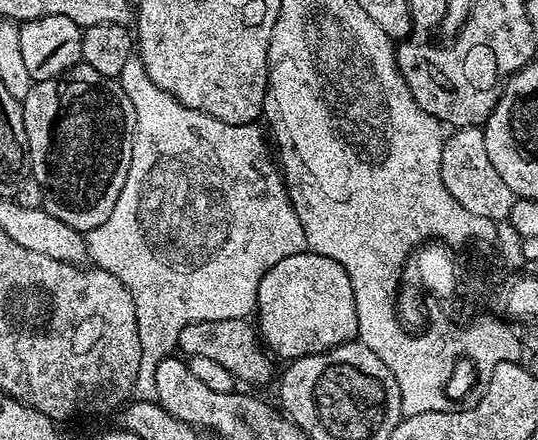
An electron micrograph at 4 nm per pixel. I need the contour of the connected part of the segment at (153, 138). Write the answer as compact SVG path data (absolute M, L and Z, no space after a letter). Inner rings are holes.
M135 54L129 58L129 62L125 62L125 67L121 69L121 74L117 79L121 90L125 90L125 98L129 98L129 102L133 102L133 110L135 111L133 158L129 158L129 174L125 174L125 186L121 186L121 194L117 198L117 206L113 206L113 214L109 214L109 218L105 218L105 222L101 222L101 226L86 233L85 239L90 263L116 276L120 283L133 294L133 302L137 310L137 334L141 338L141 366L137 374L134 395L140 400L154 401L155 371L166 356L172 355L176 351L178 331L187 323L196 323L198 320L250 317L256 311L259 303L261 278L265 278L267 271L273 266L277 266L277 262L281 262L281 258L289 258L298 252L306 252L308 247L305 230L301 226L301 218L297 218L297 214L293 210L291 199L287 196L287 185L272 153L271 156L267 153L267 144L263 141L264 129L258 123L230 124L229 122L221 122L201 110L193 110L189 106L185 106L173 94L161 90L161 86L157 86L157 82L153 82L153 78L149 78L145 66Z

